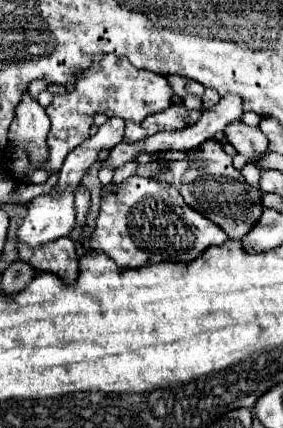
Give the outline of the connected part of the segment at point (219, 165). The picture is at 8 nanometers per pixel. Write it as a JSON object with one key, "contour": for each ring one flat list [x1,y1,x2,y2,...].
{"contour":[[205,141,203,145,199,145,199,149,189,151,183,161,159,159,157,153,153,153,153,161,167,167,167,171,153,175,153,179,177,187,185,203,219,225,229,235,229,239,243,239,261,217,261,193,245,183,241,173,233,167,233,157,223,151,223,145,219,141]]}

